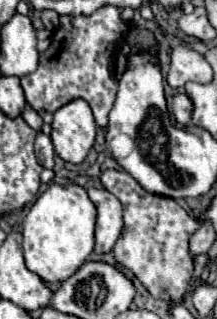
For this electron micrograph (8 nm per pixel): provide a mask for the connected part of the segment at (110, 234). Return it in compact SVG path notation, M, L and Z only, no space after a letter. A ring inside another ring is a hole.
M87 188L91 202L97 206L97 226L95 226L95 252L109 252L123 230L121 202L105 188Z

